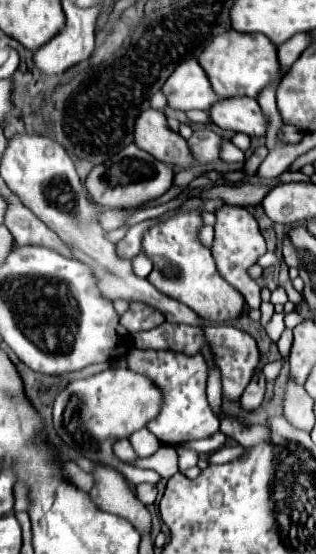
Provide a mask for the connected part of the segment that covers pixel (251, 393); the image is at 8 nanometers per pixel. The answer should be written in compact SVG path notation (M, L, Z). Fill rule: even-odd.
M258 373L258 375L252 379L252 383L248 385L248 389L244 391L242 399L240 399L240 407L242 407L244 411L254 411L254 409L260 407L262 397L264 397L264 385L266 385L266 383L264 383L264 375Z

